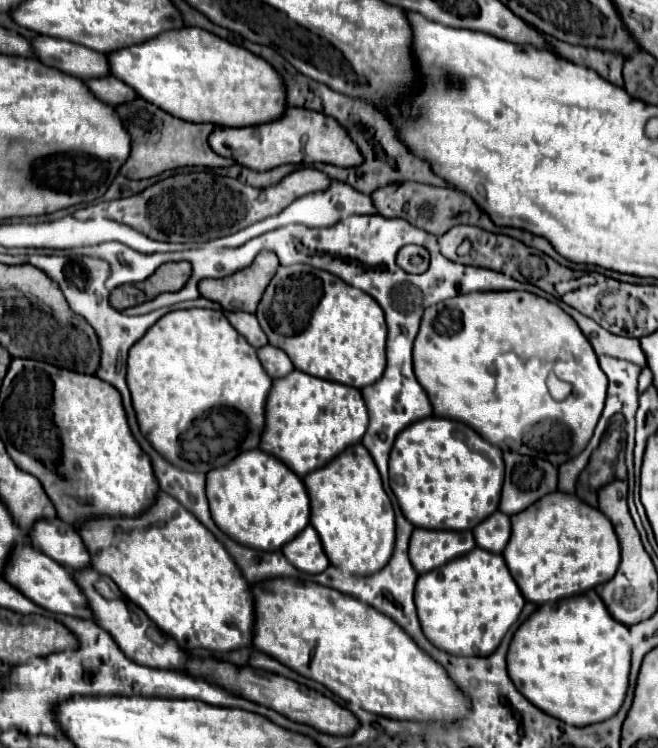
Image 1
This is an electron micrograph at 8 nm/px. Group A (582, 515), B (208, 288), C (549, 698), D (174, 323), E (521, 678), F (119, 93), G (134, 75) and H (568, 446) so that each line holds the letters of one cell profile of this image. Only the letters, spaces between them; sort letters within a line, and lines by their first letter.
A
B
C E
D
F
G
H

